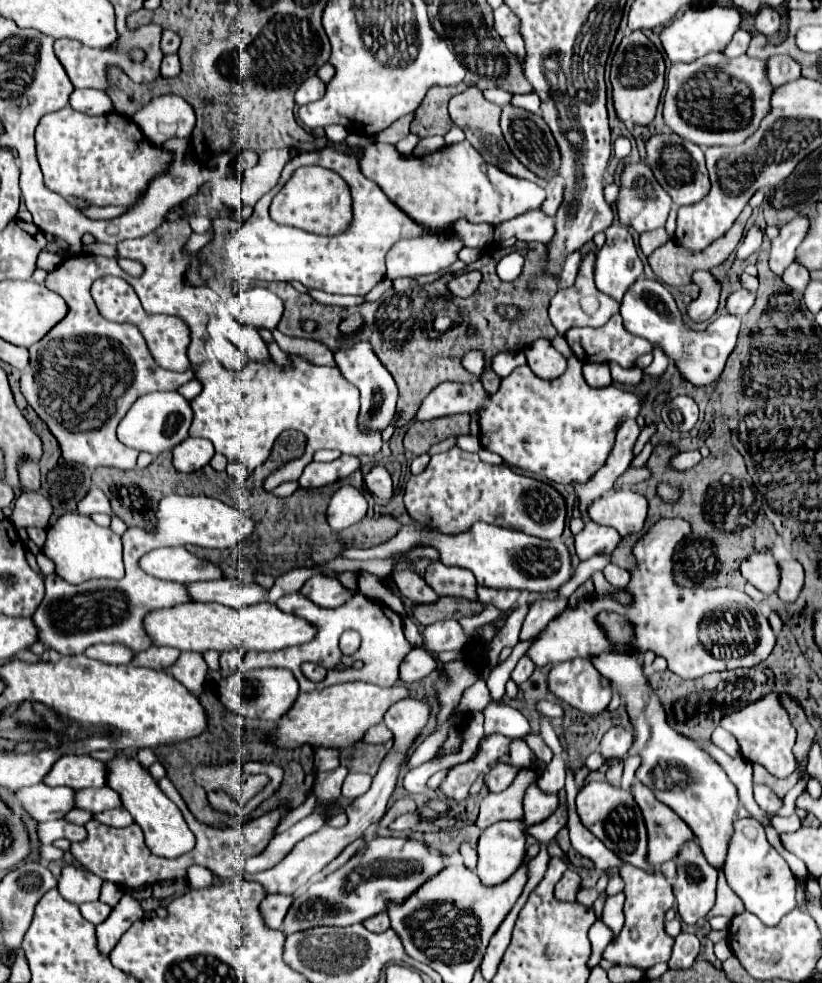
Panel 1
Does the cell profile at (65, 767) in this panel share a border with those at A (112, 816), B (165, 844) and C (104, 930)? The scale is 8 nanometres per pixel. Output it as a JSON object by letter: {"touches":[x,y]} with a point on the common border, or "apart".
{"A":"apart","B":{"touches":[107,774]},"C":"apart"}

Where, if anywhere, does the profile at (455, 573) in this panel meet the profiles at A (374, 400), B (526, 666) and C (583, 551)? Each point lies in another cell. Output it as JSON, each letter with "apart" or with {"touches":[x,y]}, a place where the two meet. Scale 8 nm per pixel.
{"A":"apart","B":"apart","C":"apart"}

